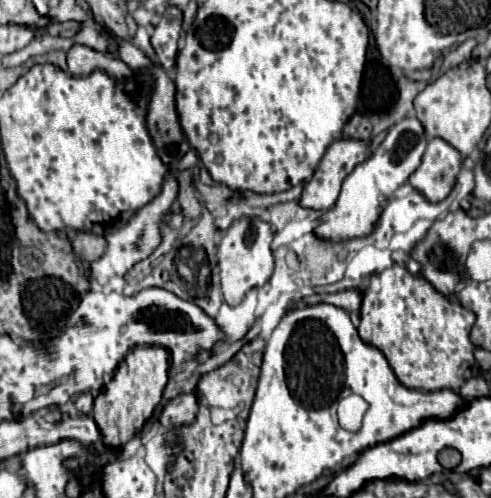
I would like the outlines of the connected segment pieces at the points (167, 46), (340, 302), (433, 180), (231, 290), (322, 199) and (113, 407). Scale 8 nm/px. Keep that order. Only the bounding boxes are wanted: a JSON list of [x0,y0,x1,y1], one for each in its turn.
[[152,7,180,69],[308,291,360,313],[408,139,464,203],[218,219,274,305],[300,139,370,211],[94,345,170,449]]

